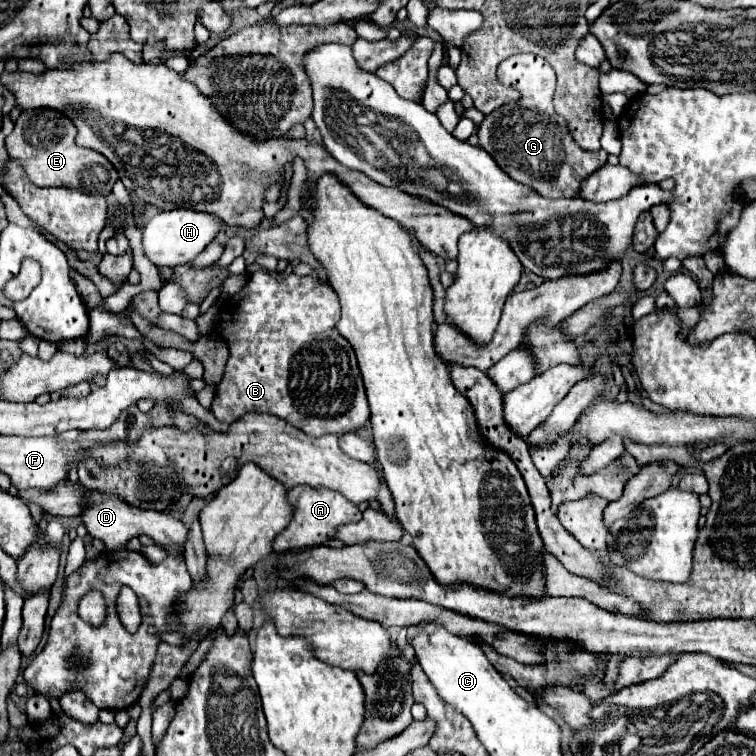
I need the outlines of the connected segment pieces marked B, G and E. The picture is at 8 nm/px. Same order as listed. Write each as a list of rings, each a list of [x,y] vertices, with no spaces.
[[[262,270],[250,274],[246,286],[220,304],[216,328],[230,348],[230,358],[222,382],[216,386],[216,398],[210,408],[212,414],[220,422],[230,424],[238,420],[240,414],[266,412],[294,424],[314,438],[326,434],[344,436],[362,430],[370,422],[370,408],[354,350],[336,330],[338,318],[338,296],[326,282],[312,276],[300,278],[294,274],[274,278]]]
[[[516,54],[512,58],[506,58],[504,64],[498,66],[498,80],[502,84],[508,84],[514,90],[518,90],[520,100],[516,100],[514,104],[500,106],[484,118],[484,122],[478,128],[480,146],[496,160],[496,164],[506,174],[510,174],[516,182],[528,184],[540,196],[544,196],[544,198],[574,198],[574,196],[580,196],[582,180],[586,180],[590,174],[594,174],[598,168],[602,168],[608,160],[608,154],[606,154],[606,150],[596,150],[596,152],[582,150],[572,140],[570,132],[564,130],[564,120],[552,108],[552,94],[554,94],[554,88],[556,88],[556,74],[554,74],[552,66],[544,58],[538,58],[536,54]]]
[[[34,108],[24,110],[18,116],[14,132],[6,138],[6,148],[12,158],[24,164],[28,178],[36,186],[64,186],[80,190],[82,194],[108,196],[112,192],[114,182],[118,180],[116,168],[100,152],[78,146],[76,134],[78,130],[62,112],[52,108]]]

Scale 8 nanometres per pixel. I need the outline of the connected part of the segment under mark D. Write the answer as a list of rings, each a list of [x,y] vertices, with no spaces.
[[[94,492],[88,498],[88,506],[82,514],[82,522],[86,526],[86,530],[90,532],[90,536],[100,538],[106,544],[106,550],[118,550],[124,548],[126,542],[134,536],[146,534],[150,536],[158,546],[170,548],[170,546],[184,546],[188,540],[188,528],[184,526],[182,520],[176,520],[174,516],[170,516],[168,512],[156,512],[156,510],[140,510],[136,506],[126,504],[122,498],[114,496],[114,494],[102,494],[102,492]]]

